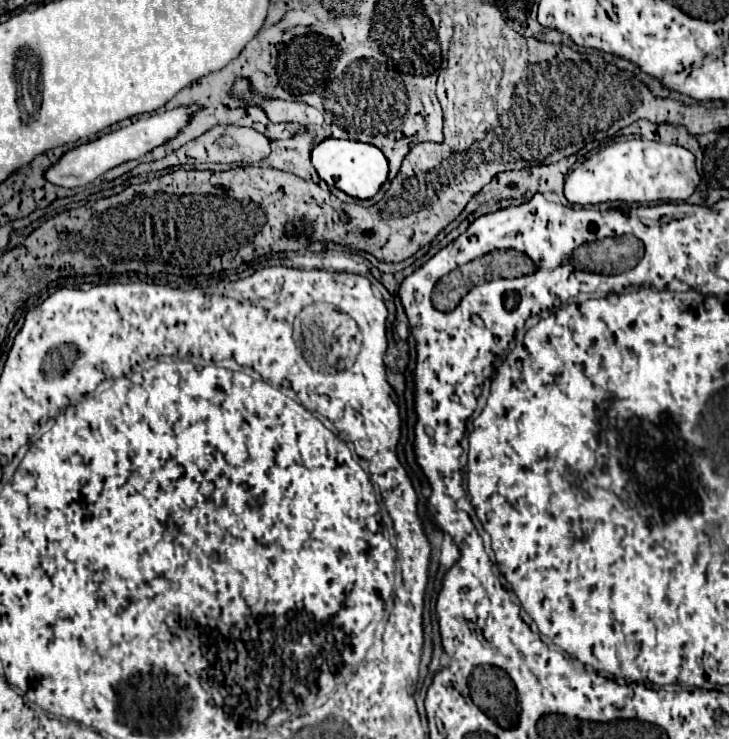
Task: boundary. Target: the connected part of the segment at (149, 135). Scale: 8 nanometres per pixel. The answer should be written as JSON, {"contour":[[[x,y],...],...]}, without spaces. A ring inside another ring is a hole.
{"contour":[[[196,106],[174,108],[174,110],[164,112],[164,114],[154,114],[154,116],[148,116],[148,118],[140,118],[132,126],[102,134],[100,138],[96,138],[92,142],[86,142],[86,144],[80,144],[80,146],[68,150],[66,154],[62,154],[62,158],[44,172],[44,178],[46,178],[46,182],[62,186],[62,188],[86,186],[88,182],[100,178],[106,170],[118,166],[118,164],[124,164],[128,160],[136,160],[136,158],[144,156],[146,152],[154,150],[156,146],[164,144],[166,140],[174,138],[186,126],[186,122],[190,120],[190,114],[194,110],[196,110]]]}

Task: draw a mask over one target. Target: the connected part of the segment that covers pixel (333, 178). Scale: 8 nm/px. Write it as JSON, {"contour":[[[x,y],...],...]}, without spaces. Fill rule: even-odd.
{"contour":[[[332,138],[322,140],[312,148],[312,166],[328,186],[336,186],[348,196],[362,200],[376,196],[376,192],[380,190],[380,186],[386,182],[388,176],[386,156],[378,148],[372,148],[372,144],[354,140],[332,140]]]}

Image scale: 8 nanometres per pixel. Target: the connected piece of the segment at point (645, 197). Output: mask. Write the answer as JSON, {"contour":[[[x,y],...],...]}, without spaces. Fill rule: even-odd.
{"contour":[[[628,140],[628,142],[618,142],[612,146],[606,146],[586,162],[582,162],[568,178],[564,184],[564,196],[572,204],[580,206],[590,206],[608,202],[608,200],[624,200],[624,202],[654,202],[654,200],[664,200],[664,202],[682,202],[700,184],[700,174],[696,172],[696,158],[688,148],[676,146],[676,144],[660,144],[652,140]]]}

